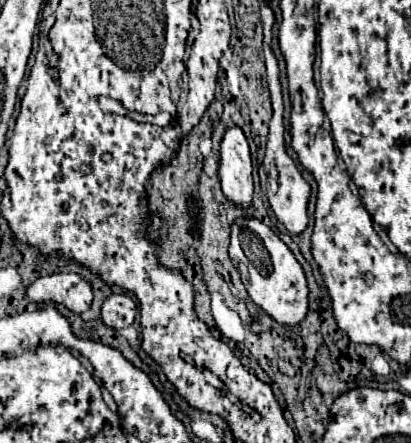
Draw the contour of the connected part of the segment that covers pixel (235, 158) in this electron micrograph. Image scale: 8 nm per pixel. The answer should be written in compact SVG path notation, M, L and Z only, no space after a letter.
M240 127L226 129L220 143L220 163L218 177L222 183L222 191L230 197L232 203L240 207L248 207L252 203L252 163L248 141Z

